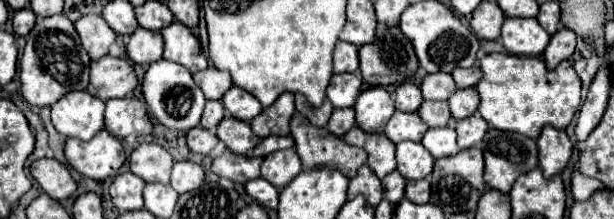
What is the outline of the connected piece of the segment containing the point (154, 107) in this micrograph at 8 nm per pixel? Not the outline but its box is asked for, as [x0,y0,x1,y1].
[143,59,205,131]

